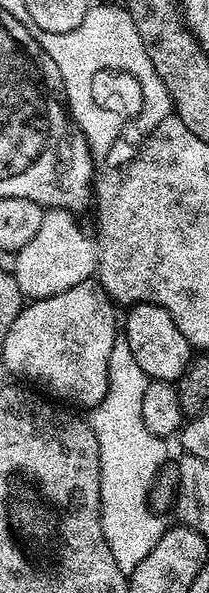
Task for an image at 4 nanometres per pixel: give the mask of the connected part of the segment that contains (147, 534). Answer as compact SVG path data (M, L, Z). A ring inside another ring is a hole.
M118 334L109 358L109 388L107 397L92 408L87 422L98 439L101 458L101 521L103 533L119 569L131 573L155 549L159 537L167 530L155 512L149 508L149 490L161 471L169 451L166 440L157 438L143 425L143 393L150 383L148 375L139 369L125 334Z

